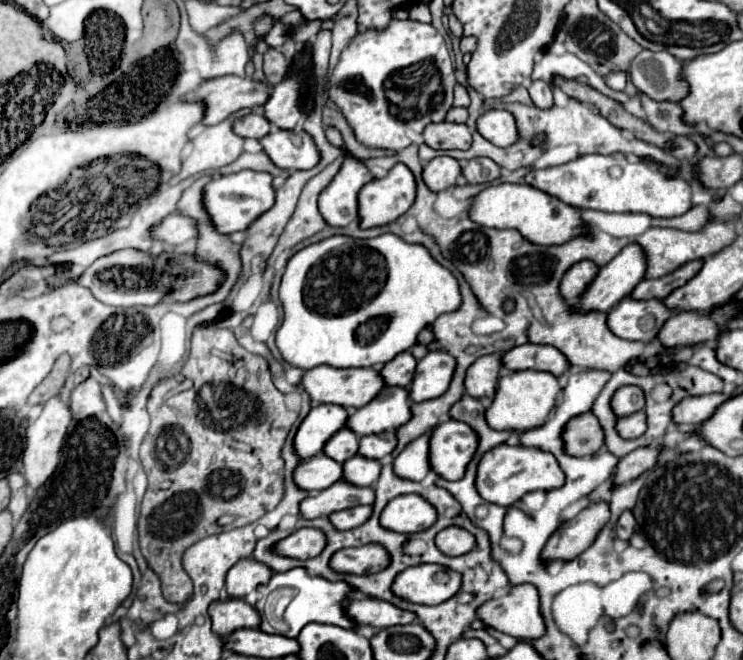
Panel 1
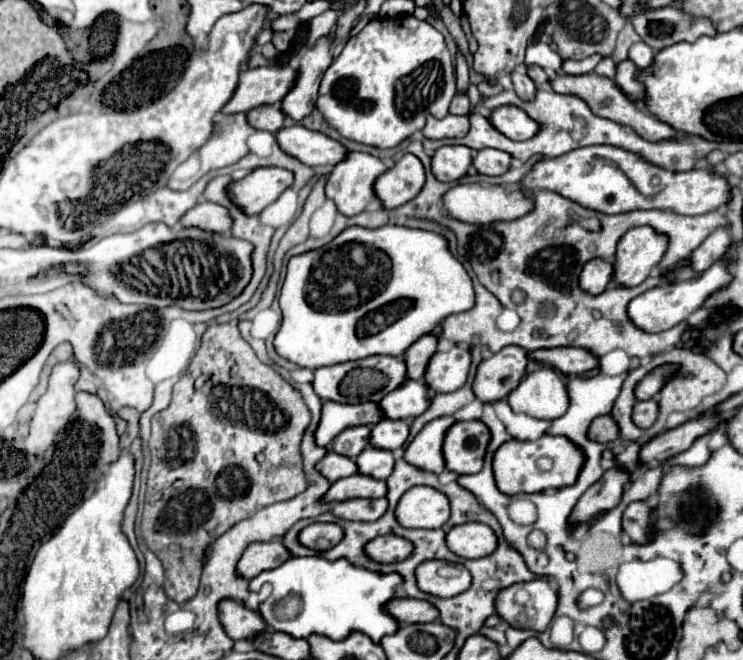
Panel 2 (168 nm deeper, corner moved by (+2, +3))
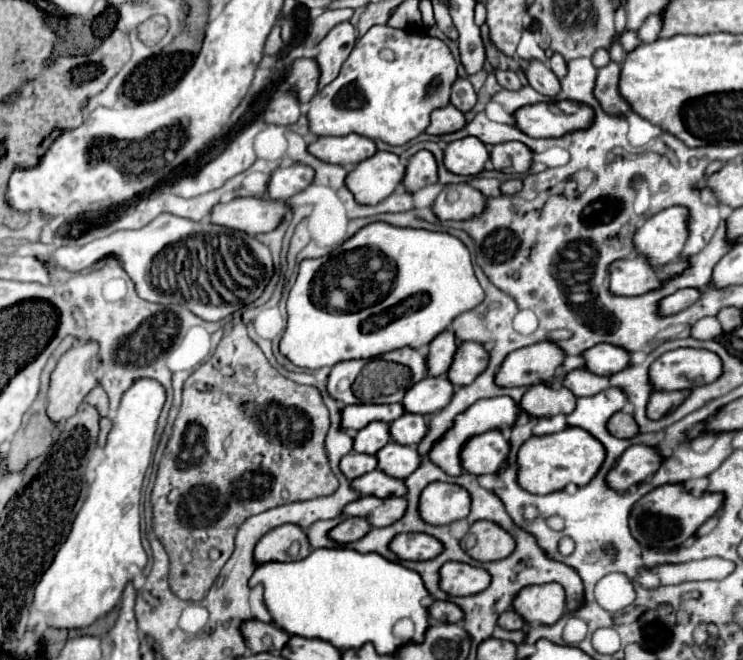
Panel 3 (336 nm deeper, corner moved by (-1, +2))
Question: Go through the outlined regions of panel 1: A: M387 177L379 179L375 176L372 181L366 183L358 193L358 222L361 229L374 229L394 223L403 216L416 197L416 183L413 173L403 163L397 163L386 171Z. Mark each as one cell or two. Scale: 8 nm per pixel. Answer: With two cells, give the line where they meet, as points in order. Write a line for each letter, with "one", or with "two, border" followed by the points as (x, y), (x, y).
A: one

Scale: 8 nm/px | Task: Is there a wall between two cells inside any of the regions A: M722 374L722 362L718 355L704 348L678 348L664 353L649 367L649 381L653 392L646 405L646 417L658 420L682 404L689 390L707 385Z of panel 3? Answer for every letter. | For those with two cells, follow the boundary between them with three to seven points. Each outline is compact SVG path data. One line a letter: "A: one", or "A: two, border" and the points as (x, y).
A: two, border (688, 390), (670, 390), (653, 391)

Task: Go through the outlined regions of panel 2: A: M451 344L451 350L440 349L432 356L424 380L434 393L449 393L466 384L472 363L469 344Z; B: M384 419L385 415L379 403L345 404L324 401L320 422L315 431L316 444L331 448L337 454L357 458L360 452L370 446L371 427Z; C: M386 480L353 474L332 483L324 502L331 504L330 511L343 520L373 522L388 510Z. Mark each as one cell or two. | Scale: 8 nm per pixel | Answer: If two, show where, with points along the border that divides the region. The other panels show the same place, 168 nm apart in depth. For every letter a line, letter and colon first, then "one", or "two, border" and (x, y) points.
A: one
B: two, border (370, 427), (363, 424), (346, 427), (332, 440), (331, 447)
C: two, border (385, 497), (372, 499), (369, 497), (353, 497), (351, 499), (334, 501), (331, 504)

